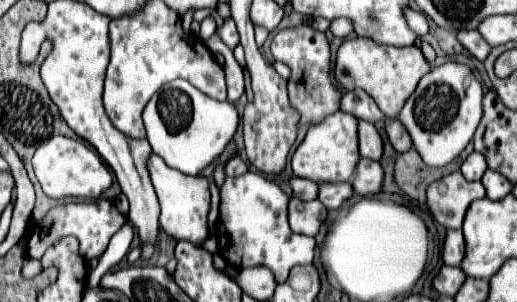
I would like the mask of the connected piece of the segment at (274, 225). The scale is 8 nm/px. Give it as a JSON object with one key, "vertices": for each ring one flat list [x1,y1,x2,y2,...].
{"vertices":[[246,172,238,178,226,178,222,192,220,192,222,204,220,204,220,222,218,222,218,230,222,236,220,242,220,254,224,256,224,260,234,266,234,268,246,268,246,266,268,266,278,282,284,282,288,278,288,272,292,266,296,264,310,264,314,260,314,250,316,250,316,240,310,236,302,236,290,230,288,224,288,196,282,192,282,188,268,180,262,174,256,172]]}

